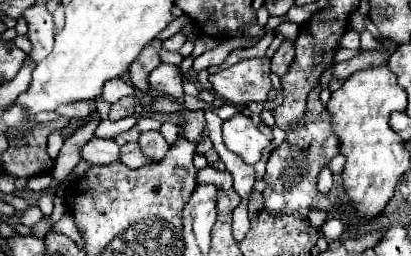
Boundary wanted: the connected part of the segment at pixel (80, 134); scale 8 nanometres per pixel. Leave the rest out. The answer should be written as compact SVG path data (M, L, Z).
M91 121L85 127L79 127L71 137L65 139L65 143L55 159L55 169L53 169L53 177L59 185L69 183L71 171L81 161L81 147L93 137L93 131L97 125L99 125L99 121Z

